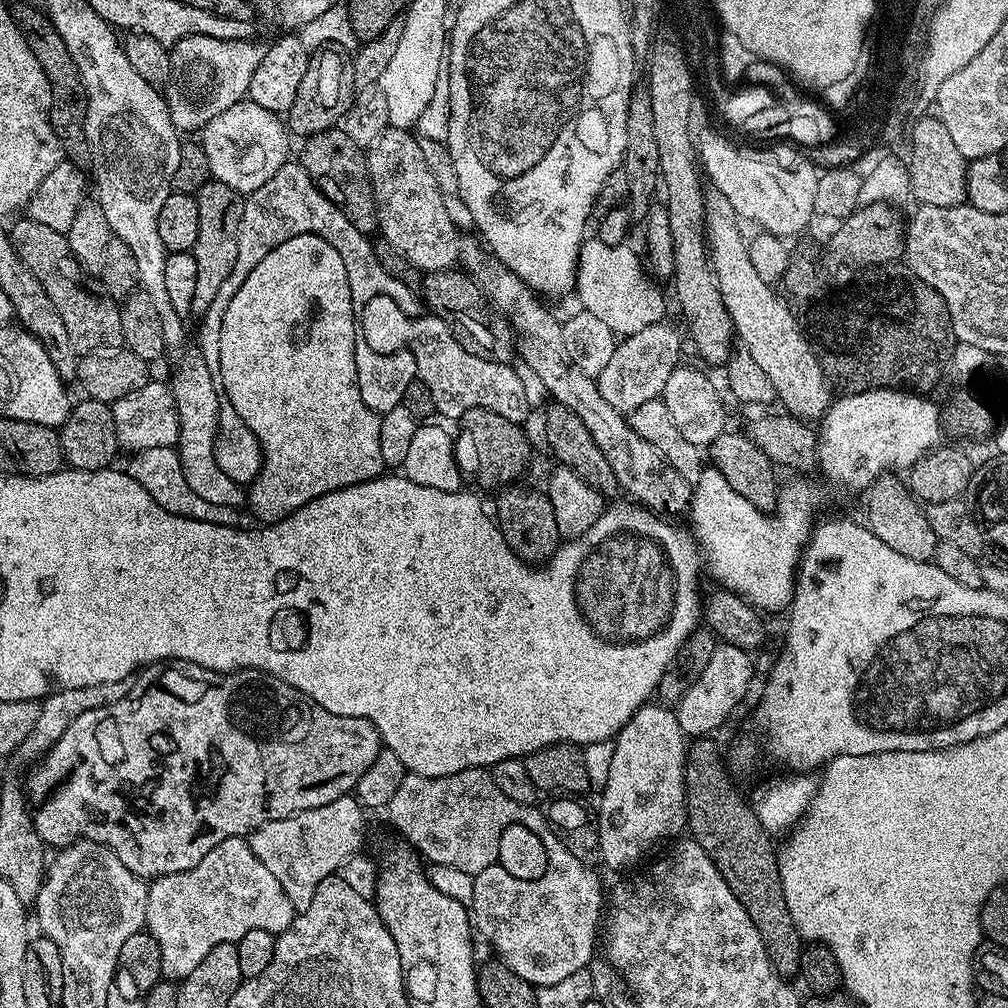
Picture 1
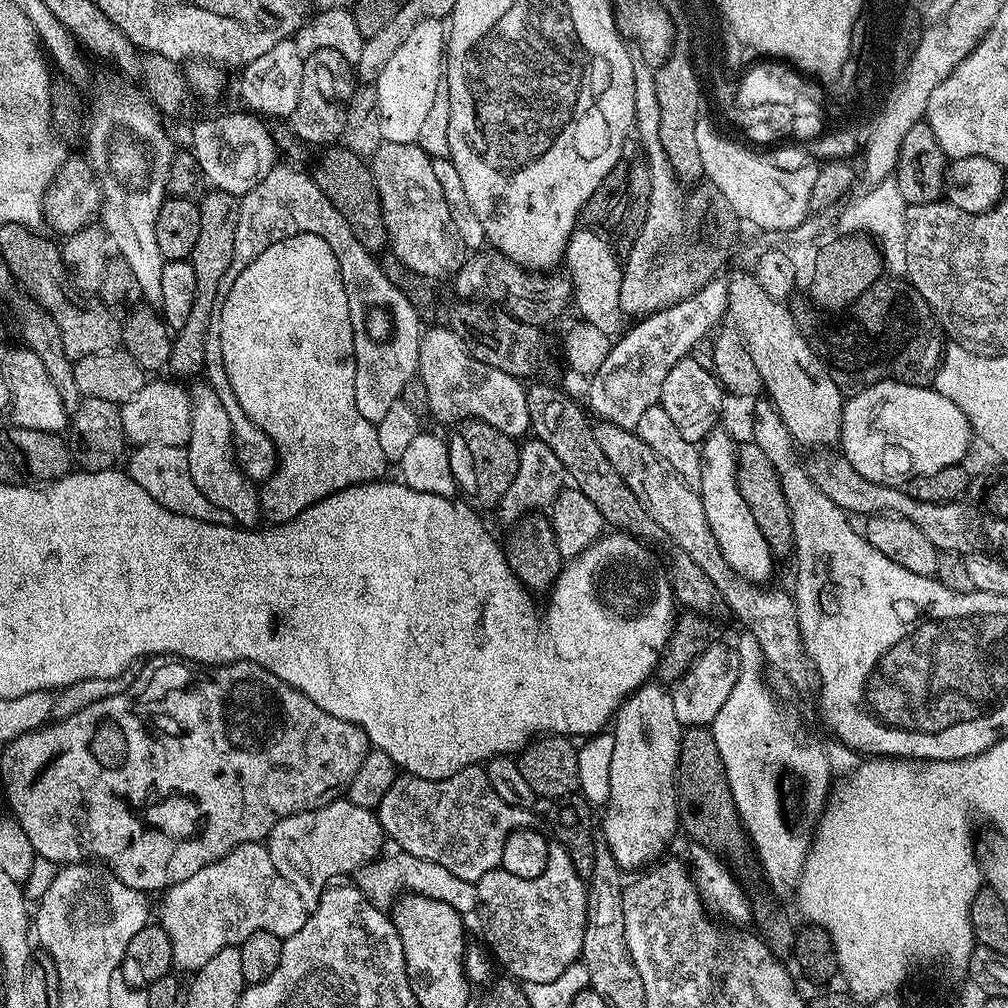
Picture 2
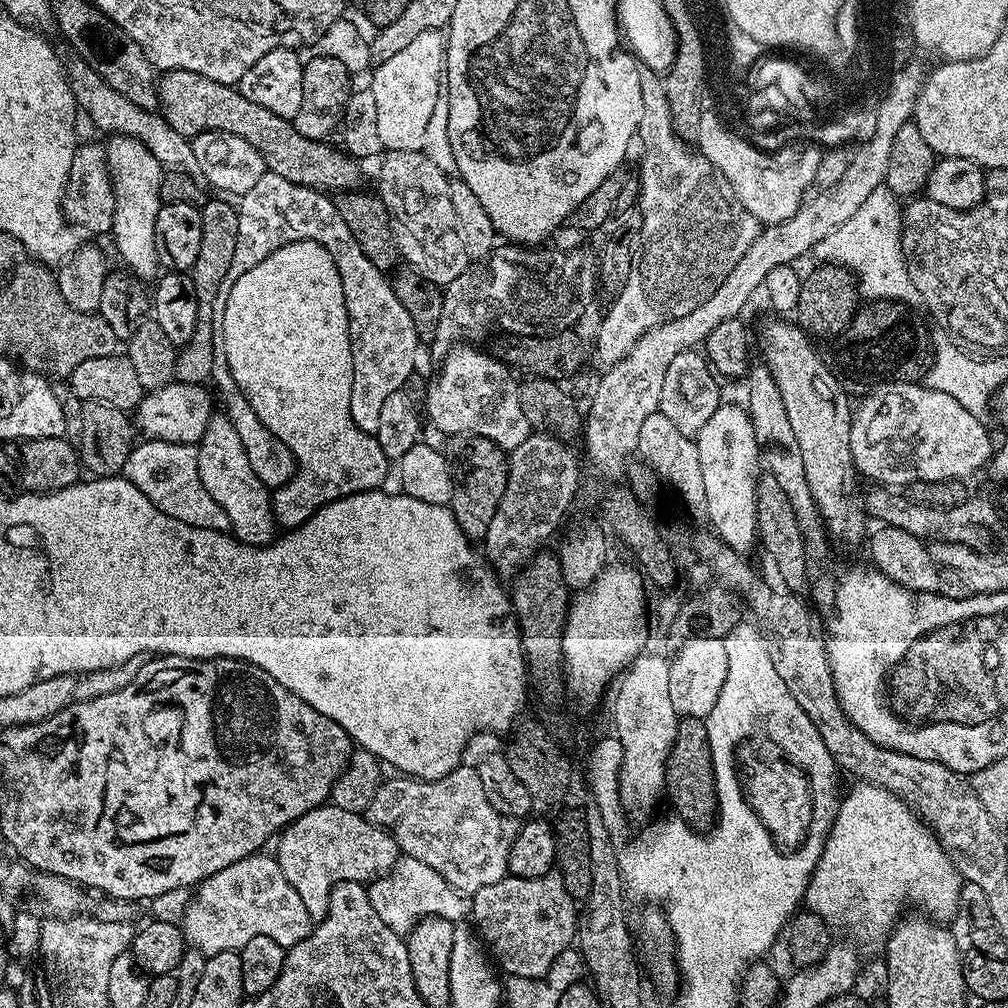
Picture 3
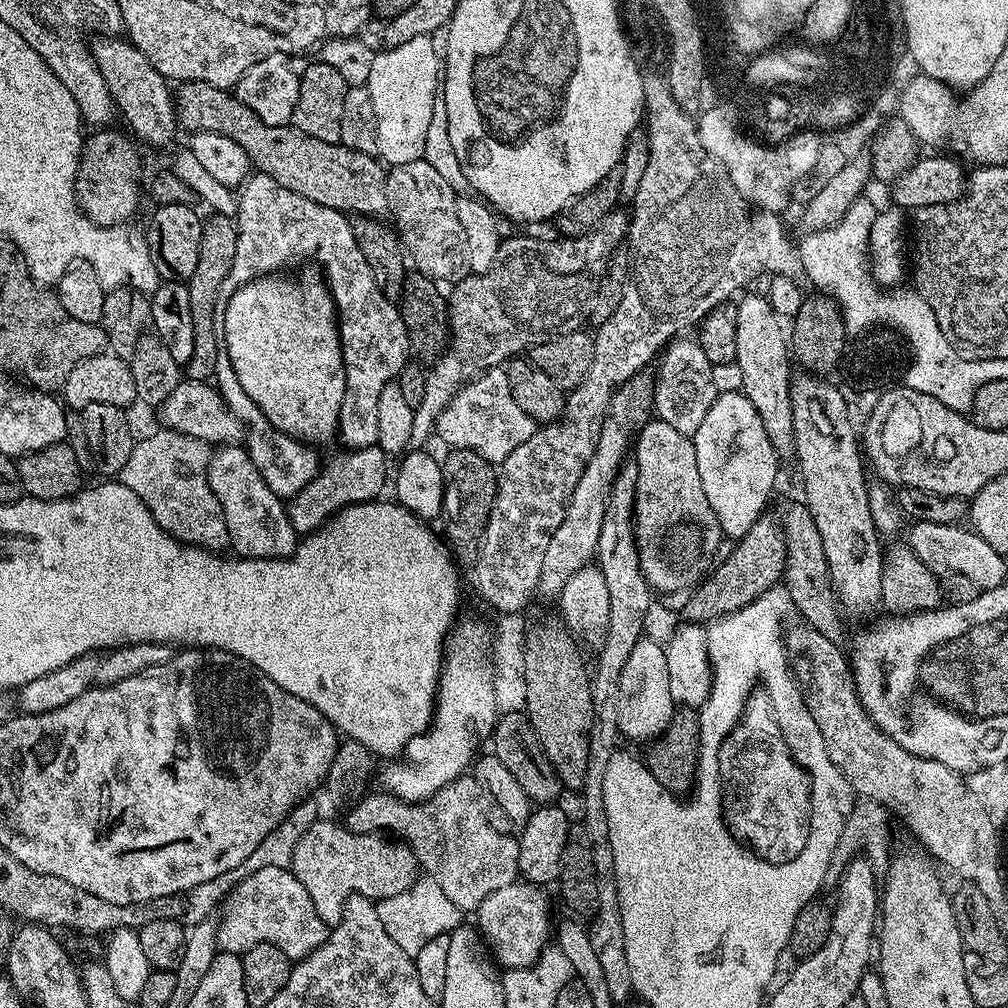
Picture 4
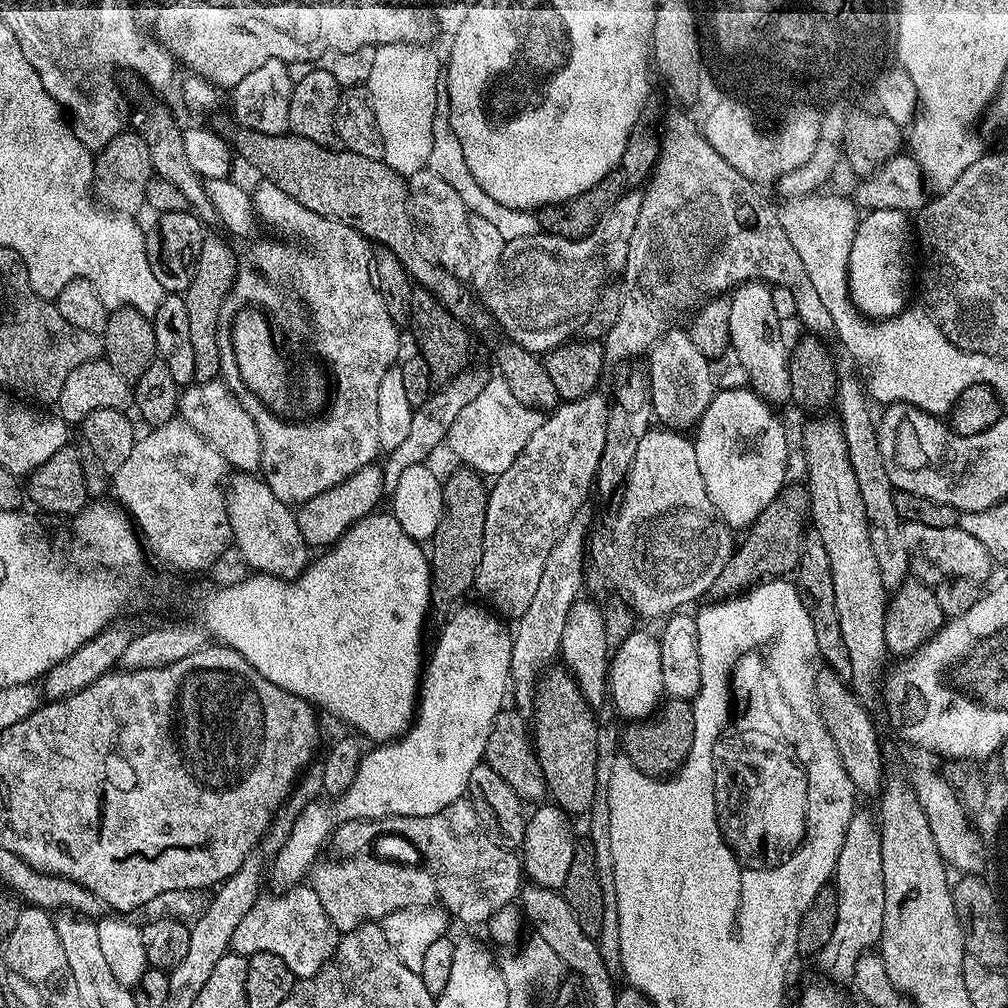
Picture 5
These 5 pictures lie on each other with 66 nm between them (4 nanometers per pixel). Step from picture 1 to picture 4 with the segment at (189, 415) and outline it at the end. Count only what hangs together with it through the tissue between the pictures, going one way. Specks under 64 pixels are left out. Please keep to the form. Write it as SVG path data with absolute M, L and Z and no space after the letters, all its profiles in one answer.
M220 446L212 452L212 461L208 464L208 481L210 490L214 490L214 498L218 498L218 506L222 506L222 514L226 518L228 527L228 543L231 551L237 557L257 560L283 560L284 557L292 555L298 543L298 533L288 517L285 501L262 482L262 474L258 474L258 466L250 458L247 449L242 446Z

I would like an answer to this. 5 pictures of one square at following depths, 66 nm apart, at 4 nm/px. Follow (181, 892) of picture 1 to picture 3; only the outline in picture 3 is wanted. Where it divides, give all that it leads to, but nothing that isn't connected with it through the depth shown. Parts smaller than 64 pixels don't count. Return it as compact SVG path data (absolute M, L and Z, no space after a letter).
M253 854L242 858L226 866L226 870L218 870L218 874L201 880L195 885L191 893L193 894L192 901L189 902L188 909L184 912L184 920L182 919L184 943L189 949L207 958L219 952L235 952L242 946L246 946L250 938L265 936L274 938L278 946L287 950L305 940L312 933L314 921L310 918L306 905L302 903L302 898L298 898L298 890L294 890L294 886L286 882L286 874L282 874L275 855L264 855Z

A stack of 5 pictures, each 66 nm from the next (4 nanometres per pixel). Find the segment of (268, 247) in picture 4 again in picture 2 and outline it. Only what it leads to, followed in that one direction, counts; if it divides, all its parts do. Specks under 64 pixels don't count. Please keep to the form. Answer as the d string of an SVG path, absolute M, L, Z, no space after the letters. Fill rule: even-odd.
M277 166L272 168L270 174L266 174L266 178L262 178L262 182L258 182L258 186L254 186L254 190L247 192L244 197L248 200L248 212L256 212L256 216L248 216L248 220L256 220L256 240L260 240L260 244L270 246L274 242L278 242L282 238L290 238L294 234L318 234L322 238L326 238L326 242L332 244L334 258L338 258L342 278L348 286L350 318L352 319L352 329L356 331L354 334L354 350L356 351L354 402L358 402L358 411L362 414L362 418L373 422L381 420L385 416L386 410L390 410L390 406L394 406L394 402L401 399L406 382L418 376L420 337L422 335L420 313L414 310L414 306L410 306L406 294L402 294L402 290L398 290L398 286L394 286L394 282L390 282L390 278L386 278L386 274L380 268L380 260L373 253L366 251L362 242L358 242L358 238L354 238L346 218L342 218L342 214L338 214L336 207L329 202L326 194L322 194L322 190L309 173L307 176L306 173L299 172L296 168ZM375 307L385 309L388 319L392 321L392 331L388 333L387 342L375 340L368 333L368 314Z

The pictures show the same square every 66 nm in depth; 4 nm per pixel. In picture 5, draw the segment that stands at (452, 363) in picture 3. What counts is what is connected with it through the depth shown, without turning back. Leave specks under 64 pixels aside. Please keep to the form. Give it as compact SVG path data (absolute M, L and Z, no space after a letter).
M492 378L472 402L462 407L461 413L448 428L446 448L472 472L484 478L495 478L510 470L510 462L522 454L522 446L530 442L534 430L538 430L543 421L541 409L528 408L518 402L504 380Z

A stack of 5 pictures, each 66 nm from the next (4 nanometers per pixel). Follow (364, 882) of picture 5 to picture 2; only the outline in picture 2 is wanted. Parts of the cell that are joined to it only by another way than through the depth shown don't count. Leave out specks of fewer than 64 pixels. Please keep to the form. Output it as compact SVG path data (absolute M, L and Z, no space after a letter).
M337 798L321 808L282 818L282 822L274 825L266 837L266 847L270 862L274 862L274 870L278 870L278 874L282 874L282 878L286 878L286 882L290 882L294 890L298 890L298 895L302 897L302 906L306 906L308 913L316 909L324 887L329 882L355 874L362 866L377 859L381 855L380 847L383 844L386 844L386 837L384 828L380 825L379 815L371 808L354 806L346 798Z

